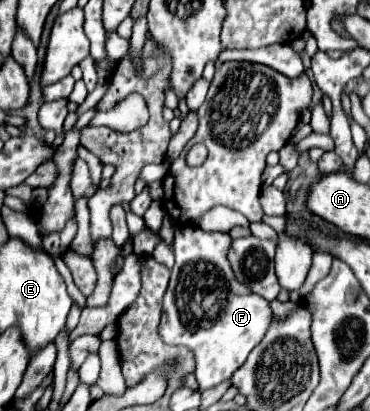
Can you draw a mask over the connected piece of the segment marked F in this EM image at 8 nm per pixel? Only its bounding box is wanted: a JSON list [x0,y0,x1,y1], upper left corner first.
[158,226,272,392]

